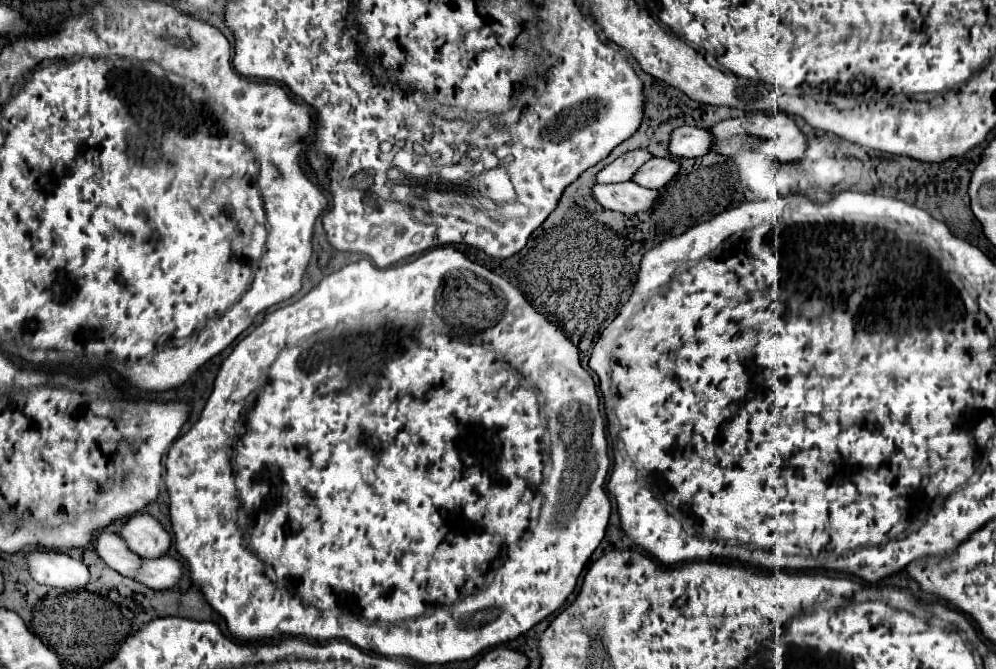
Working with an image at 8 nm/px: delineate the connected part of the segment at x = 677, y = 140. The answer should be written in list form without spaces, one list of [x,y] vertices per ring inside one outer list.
[[[681,126],[677,128],[677,132],[671,134],[669,152],[675,158],[695,158],[707,154],[711,146],[713,146],[713,134],[709,130],[695,126]]]

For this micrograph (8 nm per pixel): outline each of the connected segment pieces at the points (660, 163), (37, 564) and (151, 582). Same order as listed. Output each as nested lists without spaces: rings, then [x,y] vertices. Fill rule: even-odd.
[[[653,158],[643,166],[645,168],[635,174],[633,182],[643,184],[647,188],[663,188],[679,174],[679,162],[671,158]]]
[[[37,550],[27,556],[27,566],[35,582],[59,588],[63,592],[79,590],[89,584],[89,570],[81,560],[63,552]]]
[[[163,556],[163,558],[143,560],[135,580],[139,580],[141,584],[145,584],[153,590],[169,590],[181,580],[181,576],[183,576],[181,562],[177,562],[169,556]]]

